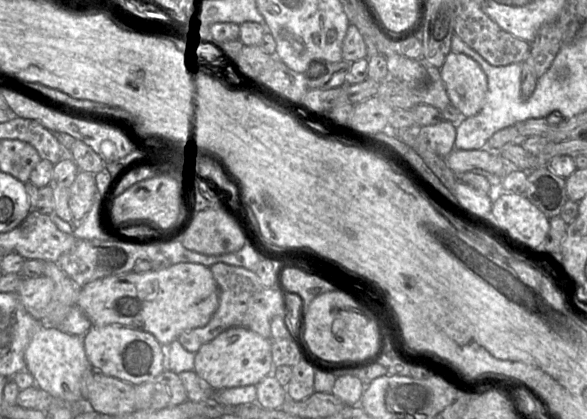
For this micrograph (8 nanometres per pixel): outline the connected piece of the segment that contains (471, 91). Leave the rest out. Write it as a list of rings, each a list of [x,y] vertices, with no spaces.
[[[451,51],[440,72],[451,104],[465,117],[476,115],[488,89],[487,76],[479,63],[466,54]]]

